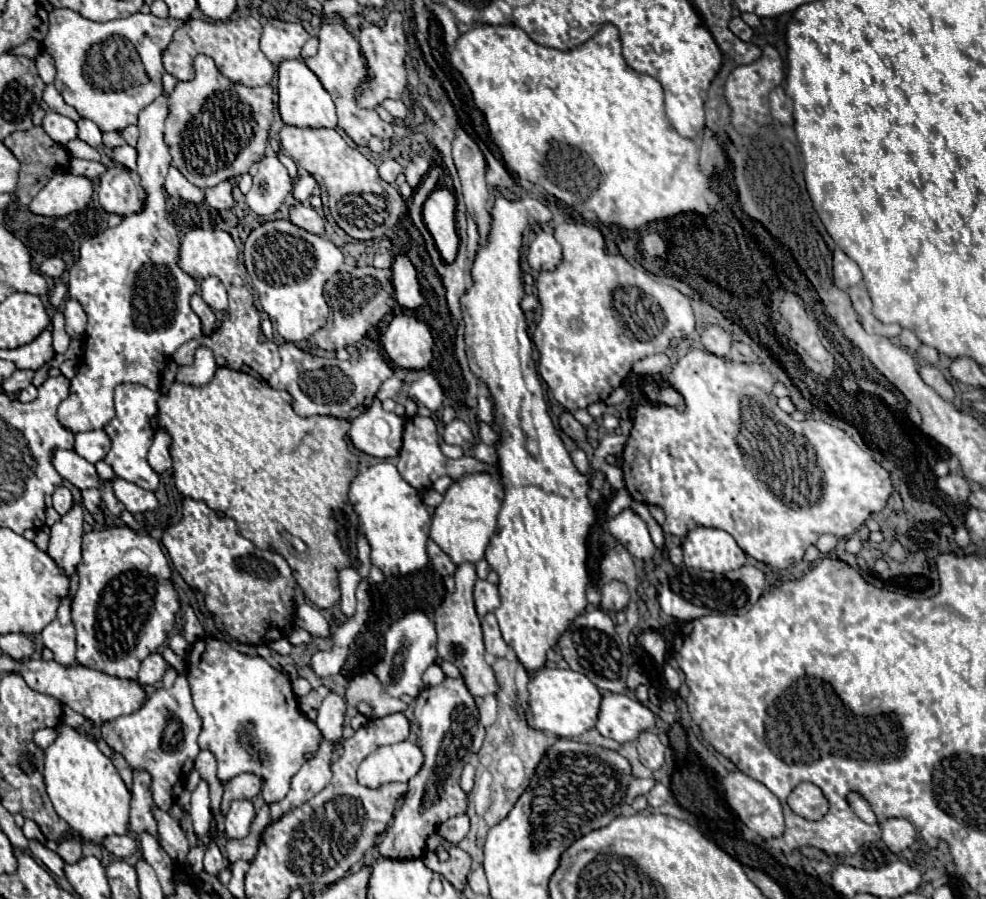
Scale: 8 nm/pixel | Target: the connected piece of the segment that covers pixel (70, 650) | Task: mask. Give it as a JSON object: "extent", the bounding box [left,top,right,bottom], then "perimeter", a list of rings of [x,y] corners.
{"extent":[41,595,77,665],"perimeter":[[[69,595],[61,599],[57,617],[41,631],[43,645],[51,649],[53,659],[61,665],[77,665],[75,661],[75,627],[71,623]]]}

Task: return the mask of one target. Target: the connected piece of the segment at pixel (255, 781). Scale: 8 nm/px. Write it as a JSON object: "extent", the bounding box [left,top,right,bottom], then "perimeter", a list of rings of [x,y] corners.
{"extent":[221,773,263,815],"perimeter":[[[243,773],[231,781],[225,783],[225,793],[223,793],[223,801],[221,801],[221,809],[223,815],[229,809],[229,803],[235,799],[253,799],[255,795],[259,795],[263,781],[253,775],[253,773]]]}

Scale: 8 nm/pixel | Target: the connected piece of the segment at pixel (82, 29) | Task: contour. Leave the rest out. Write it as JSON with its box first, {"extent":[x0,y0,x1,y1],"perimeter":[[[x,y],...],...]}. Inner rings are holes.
{"extent":[43,9,183,131],"perimeter":[[[53,9],[49,13],[49,33],[43,39],[43,51],[53,57],[57,69],[53,85],[63,95],[65,103],[75,107],[81,117],[93,121],[101,131],[123,131],[129,125],[137,125],[139,111],[163,93],[163,53],[173,33],[183,25],[183,19],[161,19],[151,13],[133,13],[125,19],[97,23],[71,9]],[[131,51],[137,51],[151,77],[147,85],[129,83]]]}

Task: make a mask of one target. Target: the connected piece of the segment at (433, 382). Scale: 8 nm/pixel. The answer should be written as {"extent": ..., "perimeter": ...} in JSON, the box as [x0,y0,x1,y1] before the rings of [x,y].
{"extent":[409,371,443,411],"perimeter":[[[421,371],[421,373],[423,375],[409,385],[409,397],[417,405],[427,407],[429,411],[437,411],[443,403],[443,389],[431,373],[427,373],[427,371]]]}

